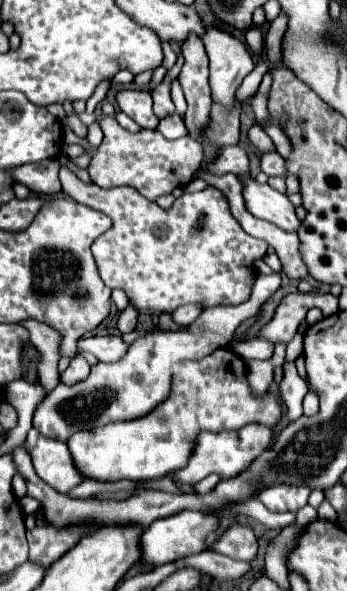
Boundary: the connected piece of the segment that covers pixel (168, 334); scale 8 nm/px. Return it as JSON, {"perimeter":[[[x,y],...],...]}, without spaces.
{"perimeter":[[[279,273],[257,275],[253,283],[251,297],[241,305],[217,305],[205,309],[189,329],[185,331],[159,331],[139,337],[127,351],[127,355],[117,363],[97,363],[91,367],[91,375],[75,385],[59,383],[45,401],[35,409],[33,427],[57,441],[67,441],[73,433],[83,429],[95,429],[105,423],[129,421],[143,415],[149,415],[155,407],[159,407],[171,393],[171,367],[173,363],[185,359],[203,359],[217,347],[225,347],[235,329],[253,317],[261,303],[271,297],[281,285]]]}

